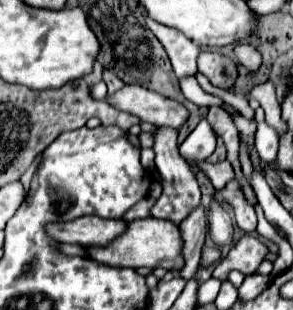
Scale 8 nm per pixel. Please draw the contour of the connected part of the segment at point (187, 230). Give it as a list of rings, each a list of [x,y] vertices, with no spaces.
[[[197,207],[179,225],[179,231],[181,231],[181,237],[183,237],[183,259],[185,259],[185,265],[183,265],[183,269],[177,271],[177,275],[183,277],[183,279],[191,279],[199,269],[201,247],[205,243],[205,231],[207,231],[205,211],[201,207]]]

